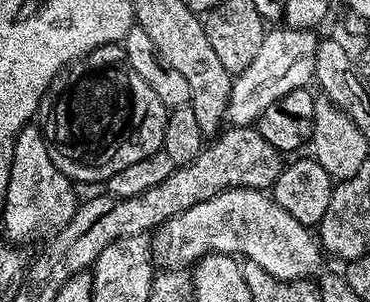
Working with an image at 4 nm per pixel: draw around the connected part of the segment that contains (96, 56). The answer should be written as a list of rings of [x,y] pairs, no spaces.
[[[118,45],[97,47],[95,51],[89,51],[80,62],[70,64],[57,84],[58,100],[54,103],[54,115],[47,117],[44,126],[46,148],[52,165],[56,165],[56,169],[60,169],[60,173],[64,173],[75,184],[105,184],[106,179],[120,173],[120,169],[135,161],[144,161],[144,157],[152,157],[152,153],[161,151],[164,145],[168,109],[136,72],[123,69],[119,73],[118,100],[114,103],[114,74],[118,67],[110,59],[121,60],[123,55],[123,48]]]

